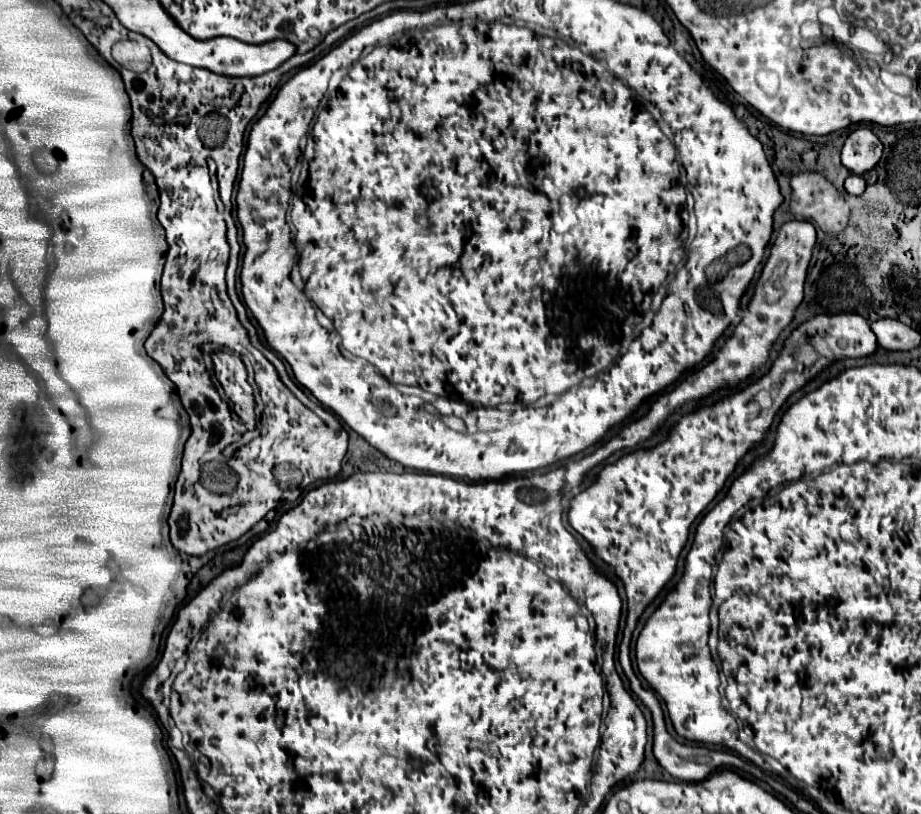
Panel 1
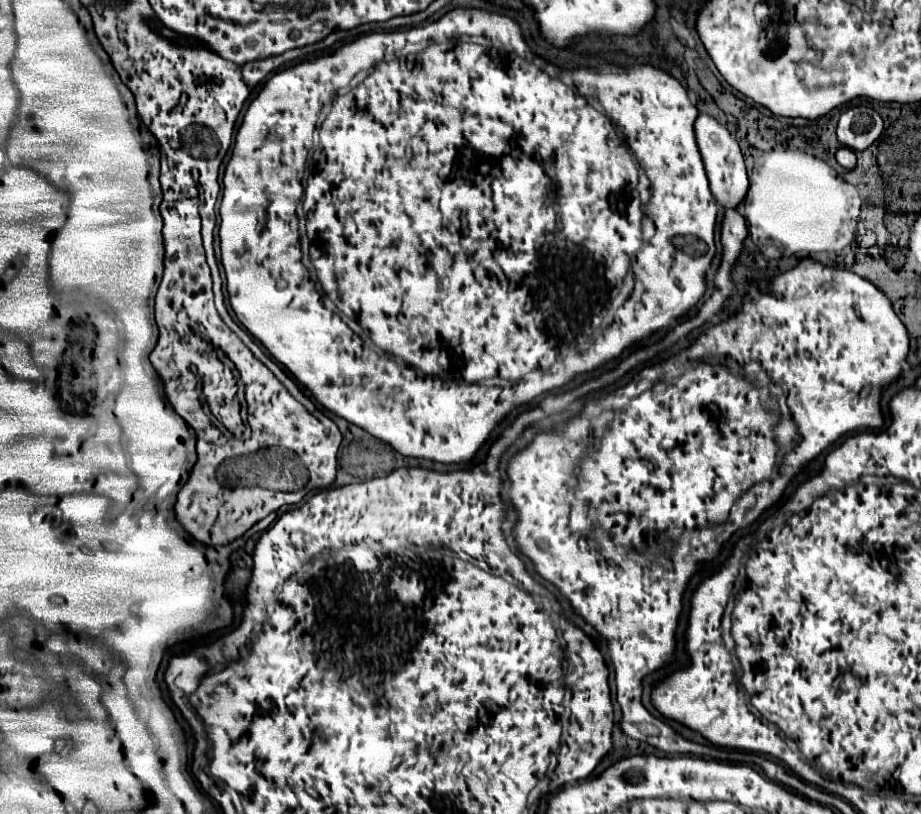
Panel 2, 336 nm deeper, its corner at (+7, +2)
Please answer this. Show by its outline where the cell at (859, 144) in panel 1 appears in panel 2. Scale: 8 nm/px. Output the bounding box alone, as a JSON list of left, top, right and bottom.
[837,106,883,150]

